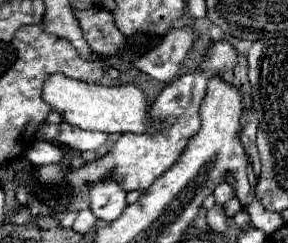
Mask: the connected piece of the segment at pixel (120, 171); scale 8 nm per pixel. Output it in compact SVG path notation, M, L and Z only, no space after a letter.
M228 39L210 43L204 49L204 59L198 65L198 71L194 75L182 75L176 81L172 81L170 85L164 87L164 91L156 97L156 101L152 103L150 109L150 127L156 127L156 133L142 133L142 135L134 135L134 133L124 133L114 147L100 157L98 161L92 161L80 169L66 169L62 165L46 165L40 171L40 179L42 181L56 181L56 183L66 183L68 187L72 187L74 191L80 191L82 185L92 185L98 179L104 179L106 173L114 175L122 187L126 191L132 189L148 189L154 179L160 177L160 173L164 173L170 165L174 165L174 161L180 157L180 153L184 151L188 139L200 129L200 119L198 119L198 109L200 103L206 95L206 83L212 77L222 77L226 71L232 71L238 63L238 53L234 49L234 45Z

